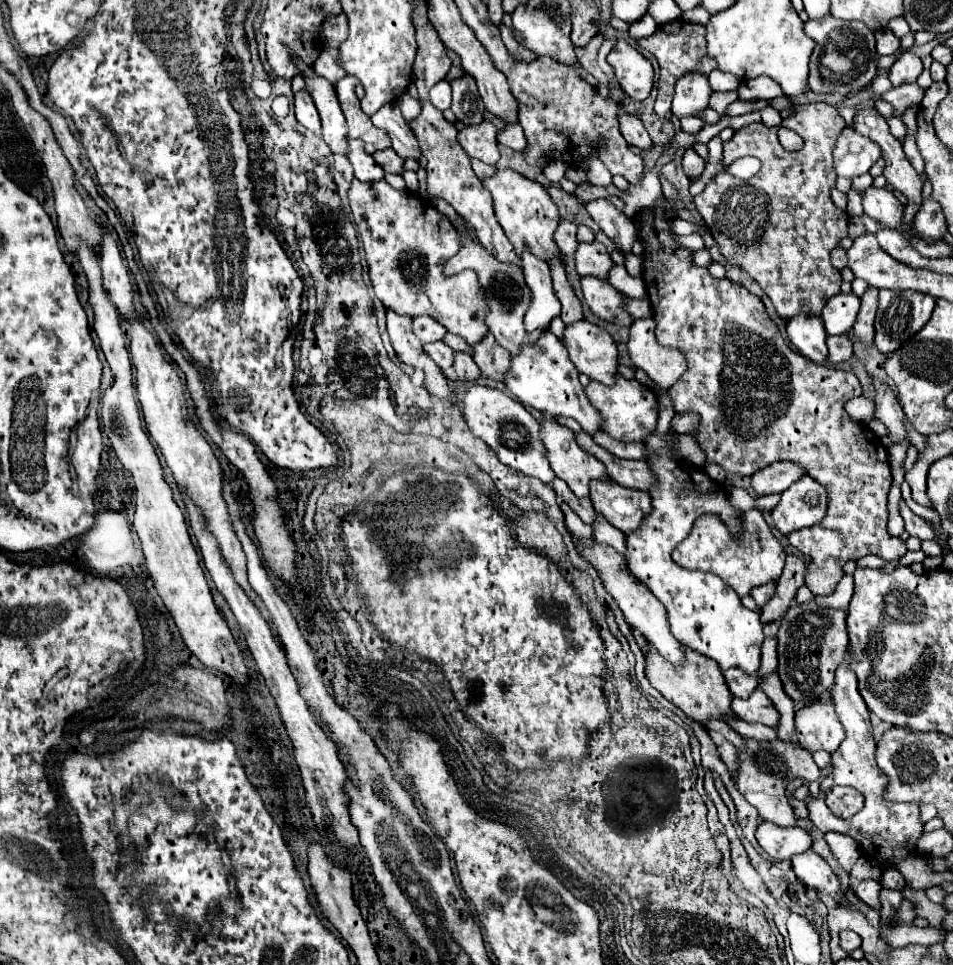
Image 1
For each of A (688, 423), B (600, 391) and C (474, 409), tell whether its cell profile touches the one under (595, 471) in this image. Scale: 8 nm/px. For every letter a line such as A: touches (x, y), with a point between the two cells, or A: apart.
A: apart
B: apart
C: touches (545, 449)

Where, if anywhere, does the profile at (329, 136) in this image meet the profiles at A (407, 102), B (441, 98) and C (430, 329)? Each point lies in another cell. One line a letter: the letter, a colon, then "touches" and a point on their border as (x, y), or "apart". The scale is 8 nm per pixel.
A: apart
B: apart
C: apart

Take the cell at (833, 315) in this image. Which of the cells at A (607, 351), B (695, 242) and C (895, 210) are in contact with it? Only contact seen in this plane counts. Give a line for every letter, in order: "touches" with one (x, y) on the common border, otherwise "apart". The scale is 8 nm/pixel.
A: apart
B: apart
C: apart

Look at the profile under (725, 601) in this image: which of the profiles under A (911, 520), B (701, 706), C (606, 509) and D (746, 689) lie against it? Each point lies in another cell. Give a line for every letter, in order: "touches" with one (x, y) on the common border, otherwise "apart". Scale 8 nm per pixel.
A: apart
B: touches (704, 655)
C: touches (645, 516)
D: touches (741, 669)

